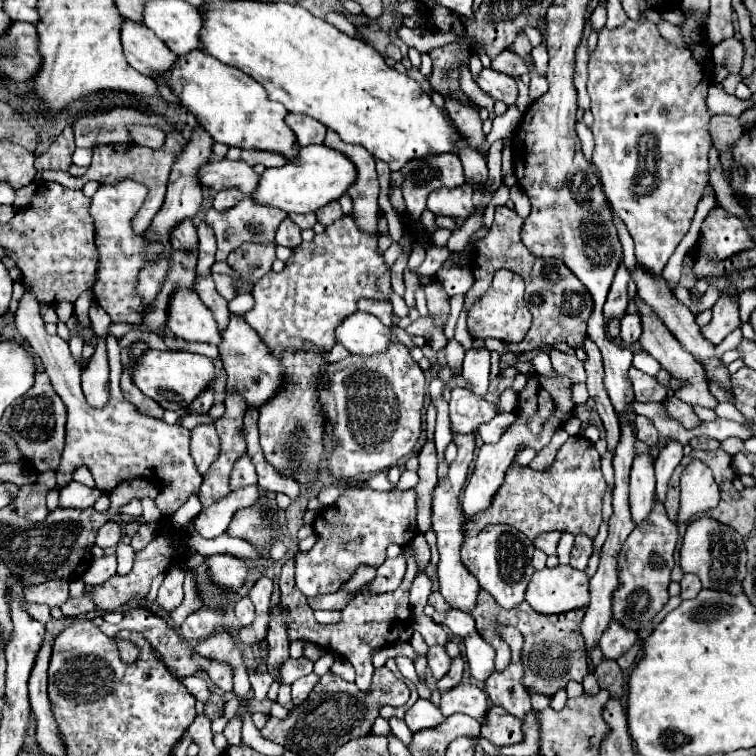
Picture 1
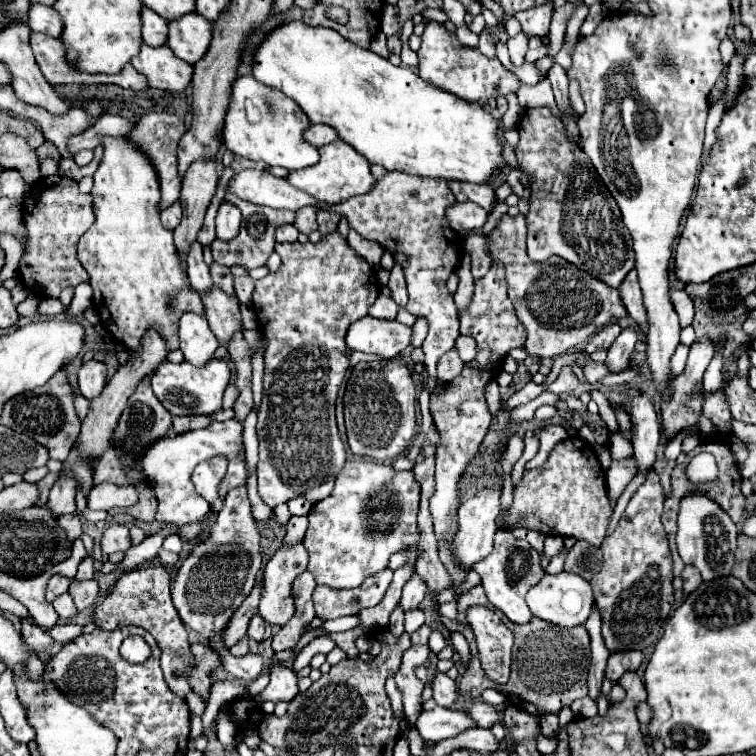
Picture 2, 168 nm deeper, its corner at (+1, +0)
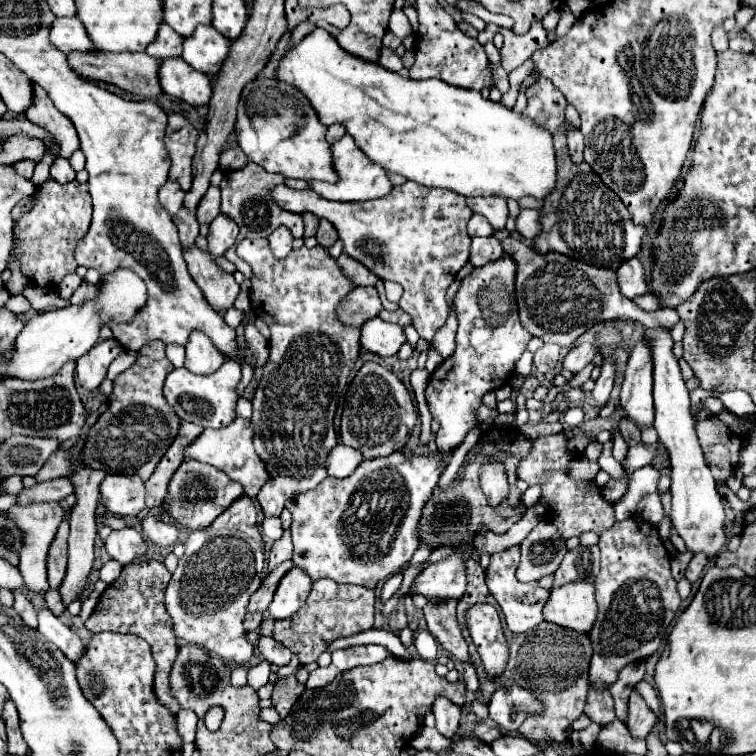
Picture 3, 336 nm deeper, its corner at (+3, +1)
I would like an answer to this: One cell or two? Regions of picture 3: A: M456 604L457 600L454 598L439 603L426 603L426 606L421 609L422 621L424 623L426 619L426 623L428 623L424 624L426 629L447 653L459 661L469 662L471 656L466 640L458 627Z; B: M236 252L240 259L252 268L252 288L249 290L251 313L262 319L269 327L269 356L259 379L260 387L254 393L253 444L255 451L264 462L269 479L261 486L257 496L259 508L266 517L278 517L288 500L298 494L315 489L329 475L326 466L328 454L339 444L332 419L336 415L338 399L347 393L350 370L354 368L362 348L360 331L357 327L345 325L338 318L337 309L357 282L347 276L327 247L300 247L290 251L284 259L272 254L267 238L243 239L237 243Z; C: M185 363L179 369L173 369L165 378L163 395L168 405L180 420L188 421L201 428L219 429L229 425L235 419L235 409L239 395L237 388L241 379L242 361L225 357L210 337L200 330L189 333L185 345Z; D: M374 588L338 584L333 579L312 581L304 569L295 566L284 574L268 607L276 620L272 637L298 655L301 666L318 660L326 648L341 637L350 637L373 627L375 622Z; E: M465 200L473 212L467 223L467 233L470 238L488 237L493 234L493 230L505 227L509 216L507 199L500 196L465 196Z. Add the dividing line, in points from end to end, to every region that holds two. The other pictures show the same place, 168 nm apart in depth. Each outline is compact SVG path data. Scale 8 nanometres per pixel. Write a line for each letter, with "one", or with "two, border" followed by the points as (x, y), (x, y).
A: one
B: one
C: two, border (227, 358), (214, 372), (209, 374), (197, 374), (191, 372), (185, 366), (183, 367)
D: two, border (313, 581), (305, 601), (289, 616), (276, 621)
E: two, border (473, 213), (479, 213), (493, 229)

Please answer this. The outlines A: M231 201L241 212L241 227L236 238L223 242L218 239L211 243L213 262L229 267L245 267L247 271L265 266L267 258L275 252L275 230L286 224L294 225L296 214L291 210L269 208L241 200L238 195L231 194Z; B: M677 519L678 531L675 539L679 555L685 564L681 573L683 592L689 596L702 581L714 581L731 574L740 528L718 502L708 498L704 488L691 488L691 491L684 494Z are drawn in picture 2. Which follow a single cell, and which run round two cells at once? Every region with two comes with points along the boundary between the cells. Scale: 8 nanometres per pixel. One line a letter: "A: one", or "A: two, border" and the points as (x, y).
A: one
B: two, border (685, 565), (692, 565), (703, 580)

